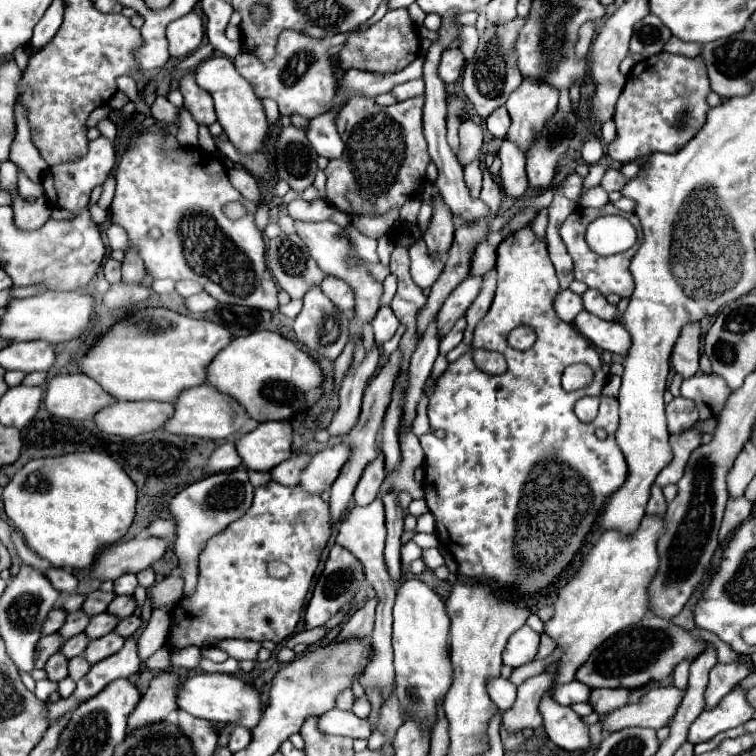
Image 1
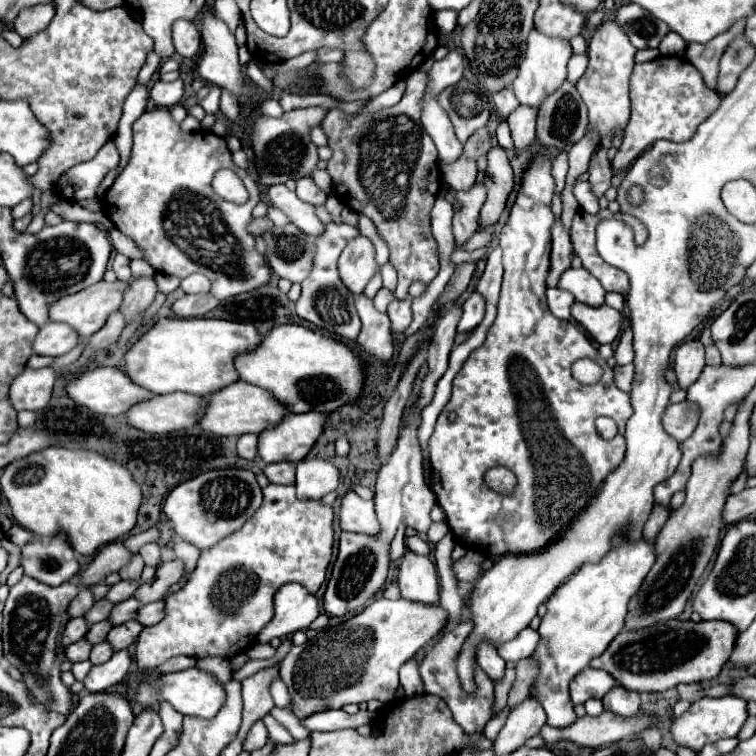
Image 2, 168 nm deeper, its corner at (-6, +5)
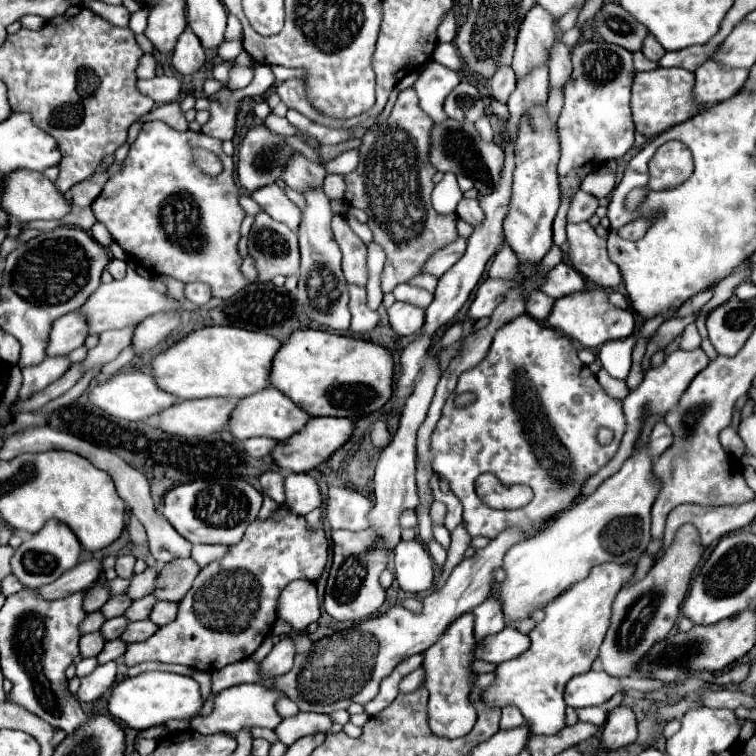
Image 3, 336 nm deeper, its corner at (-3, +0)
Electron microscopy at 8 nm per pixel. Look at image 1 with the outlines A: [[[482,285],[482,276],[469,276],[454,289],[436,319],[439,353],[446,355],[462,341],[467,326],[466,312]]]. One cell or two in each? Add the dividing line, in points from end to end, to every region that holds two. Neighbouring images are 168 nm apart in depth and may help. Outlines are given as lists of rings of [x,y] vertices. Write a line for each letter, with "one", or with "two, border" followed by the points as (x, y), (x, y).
A: two, border (465, 316), (462, 315), (440, 340)

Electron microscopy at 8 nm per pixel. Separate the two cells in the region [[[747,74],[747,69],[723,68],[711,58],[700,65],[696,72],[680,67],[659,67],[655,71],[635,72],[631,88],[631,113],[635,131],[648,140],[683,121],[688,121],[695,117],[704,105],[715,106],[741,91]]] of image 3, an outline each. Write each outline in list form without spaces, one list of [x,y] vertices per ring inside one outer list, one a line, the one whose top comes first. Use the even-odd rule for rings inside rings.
[[[710,58],[696,69],[693,99],[701,108],[704,105],[715,106],[717,103],[724,102],[741,91],[747,74],[749,74],[747,69],[723,68]]]
[[[659,67],[655,71],[635,72],[631,88],[631,113],[637,134],[648,140],[695,117],[701,107],[693,99],[694,82],[695,72],[680,67]]]

